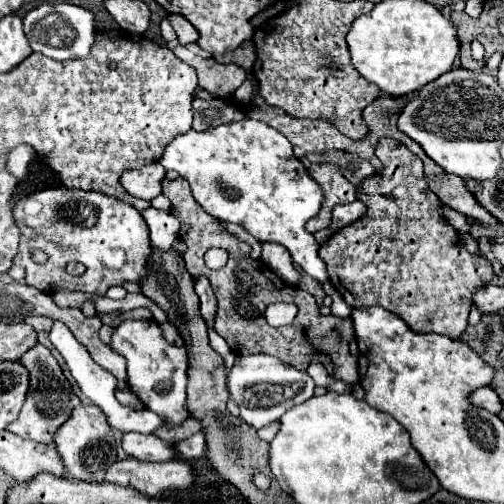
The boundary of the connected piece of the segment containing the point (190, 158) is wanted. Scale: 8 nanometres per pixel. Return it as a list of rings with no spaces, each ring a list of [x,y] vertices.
[[[244,119],[238,123],[226,123],[208,131],[194,131],[190,129],[184,135],[178,135],[164,151],[160,165],[166,169],[178,171],[180,177],[184,177],[190,183],[192,195],[196,203],[212,217],[228,223],[242,225],[250,235],[254,235],[258,241],[272,241],[280,243],[288,249],[292,261],[300,265],[300,269],[316,279],[318,283],[324,283],[328,279],[326,265],[318,257],[318,243],[312,233],[304,229],[304,223],[318,215],[318,209],[322,205],[322,189],[320,185],[308,175],[306,167],[294,157],[290,141],[272,129],[270,125],[254,119]]]

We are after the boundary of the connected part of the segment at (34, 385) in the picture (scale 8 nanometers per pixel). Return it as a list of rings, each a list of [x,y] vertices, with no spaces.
[[[38,343],[32,349],[28,349],[20,361],[30,371],[30,389],[28,389],[26,403],[24,403],[18,419],[14,423],[10,423],[8,429],[12,433],[20,435],[22,439],[30,439],[30,441],[38,441],[38,443],[52,443],[56,429],[70,417],[72,409],[80,405],[80,399],[74,395],[68,379],[64,377],[58,361],[52,357],[48,347]]]

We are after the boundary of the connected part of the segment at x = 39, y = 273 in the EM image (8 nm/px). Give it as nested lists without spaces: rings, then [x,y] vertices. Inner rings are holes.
[[[54,187],[30,193],[14,205],[14,219],[22,231],[20,249],[14,257],[14,265],[26,271],[26,283],[52,295],[60,289],[88,291],[104,295],[110,287],[124,281],[140,283],[148,277],[150,233],[144,217],[128,203],[114,197],[106,197],[96,191]],[[42,249],[48,259],[38,265],[32,261],[32,251]],[[70,261],[80,261],[86,271],[80,277],[66,273]]]

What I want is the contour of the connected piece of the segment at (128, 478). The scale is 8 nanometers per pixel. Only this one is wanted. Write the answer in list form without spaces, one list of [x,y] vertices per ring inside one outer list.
[[[124,459],[108,469],[106,481],[154,497],[166,489],[190,489],[194,485],[194,473],[186,461],[146,463]]]

